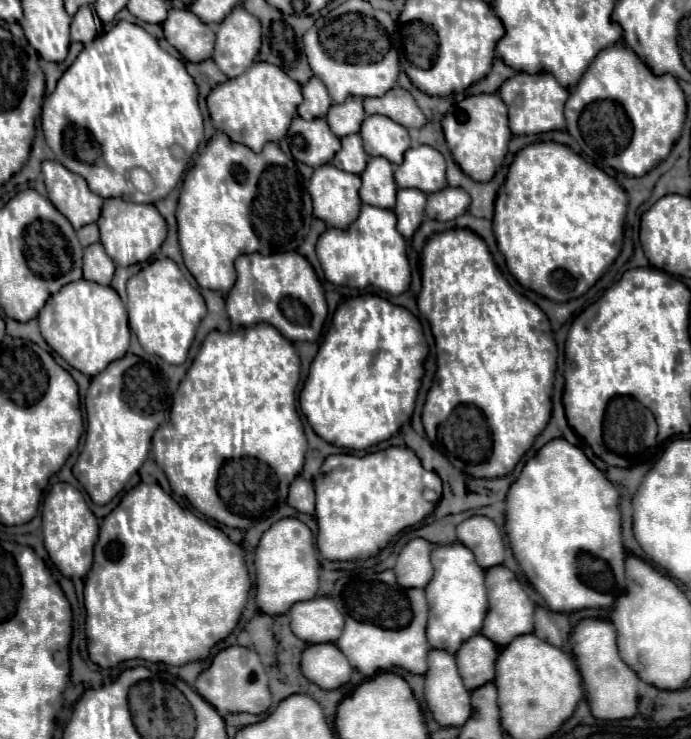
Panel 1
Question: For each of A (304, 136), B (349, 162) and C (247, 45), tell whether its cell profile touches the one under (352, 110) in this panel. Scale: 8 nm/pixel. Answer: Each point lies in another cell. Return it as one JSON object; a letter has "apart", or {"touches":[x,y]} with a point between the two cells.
{"A":{"touches":[331,129]},"B":{"touches":[349,134]},"C":"apart"}

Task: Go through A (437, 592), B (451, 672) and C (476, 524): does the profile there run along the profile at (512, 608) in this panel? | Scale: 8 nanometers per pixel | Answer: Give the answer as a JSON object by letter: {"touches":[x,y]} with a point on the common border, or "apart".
{"A":{"touches":[487,600]},"B":"apart","C":{"touches":[494,566]}}

